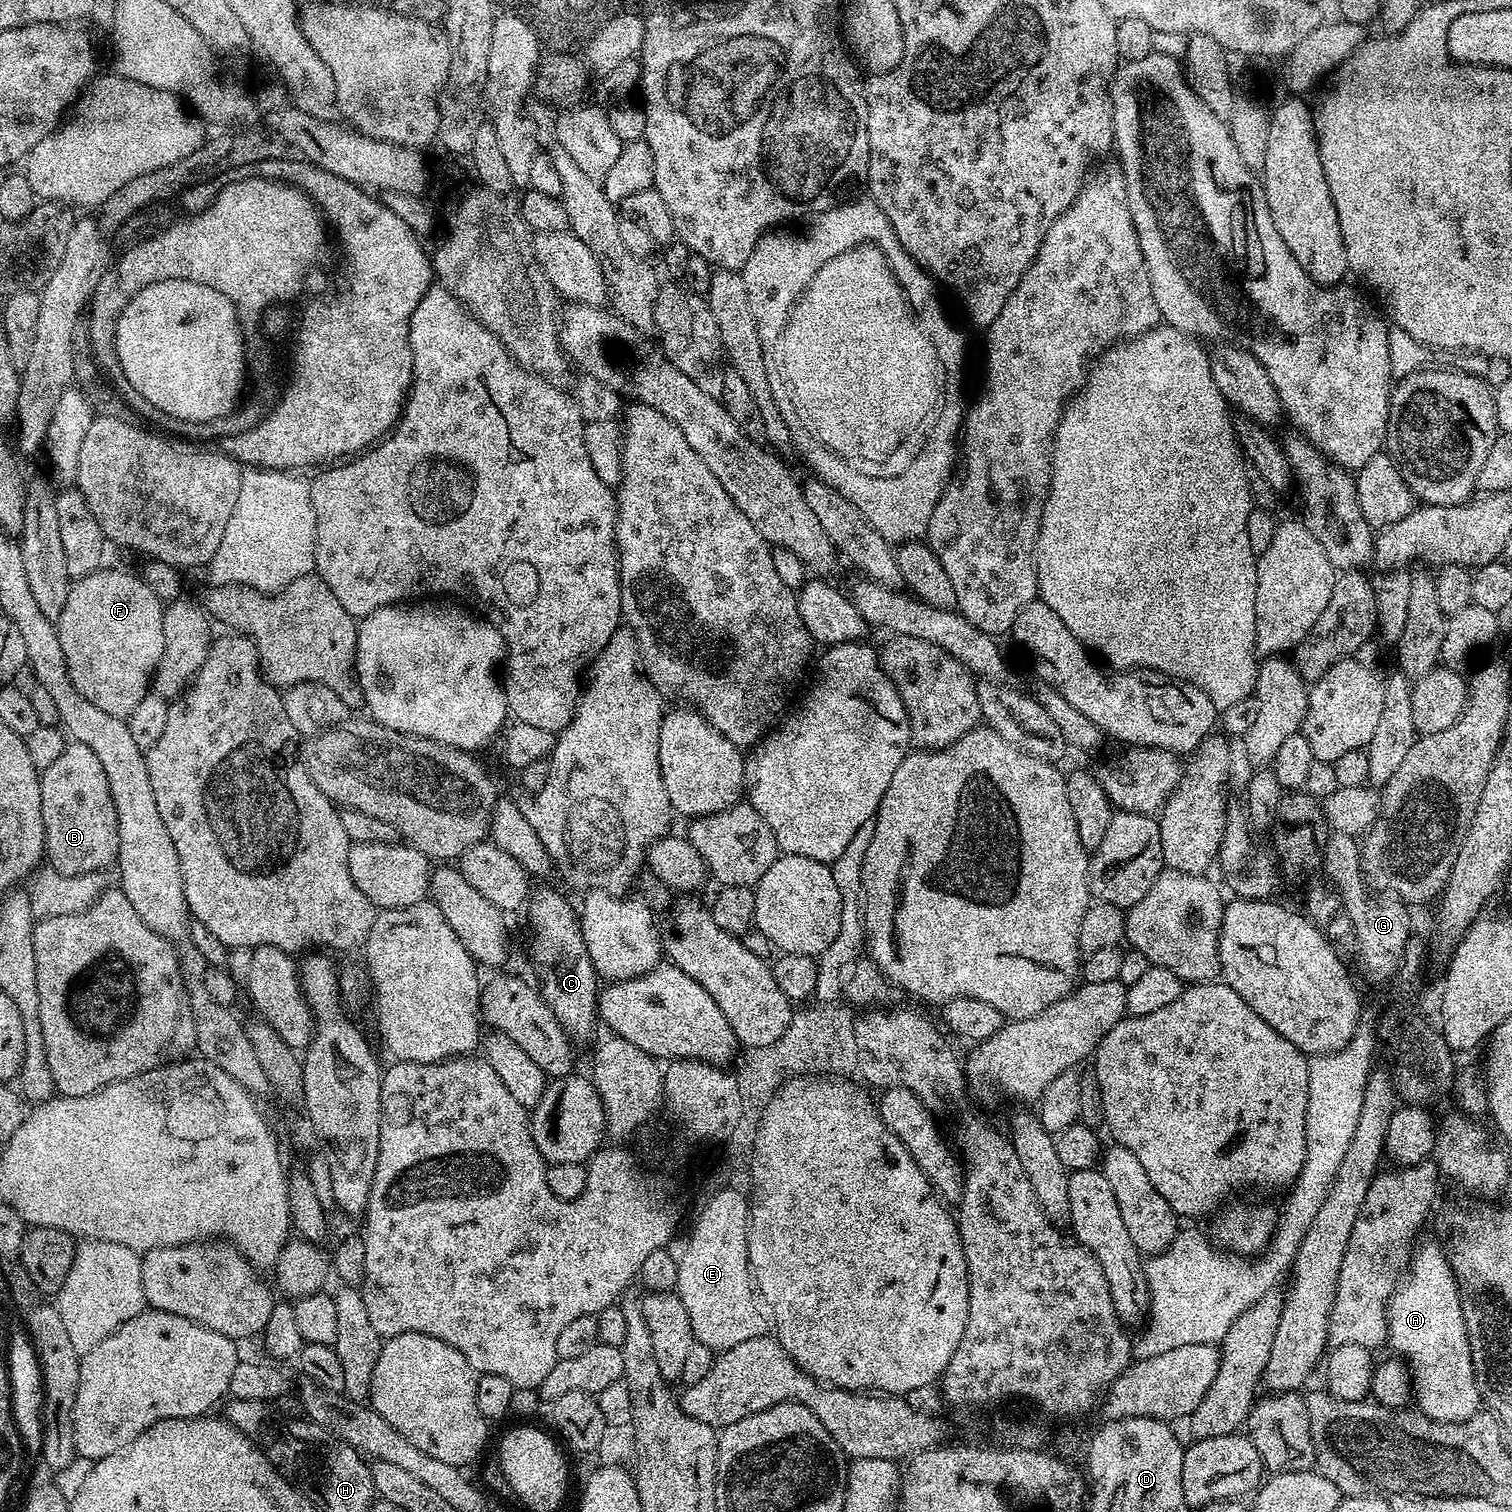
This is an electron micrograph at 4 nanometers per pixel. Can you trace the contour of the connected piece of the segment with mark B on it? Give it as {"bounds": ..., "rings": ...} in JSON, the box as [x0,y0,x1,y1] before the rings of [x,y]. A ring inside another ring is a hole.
{"bounds":[40,742,118,876],"rings":[[[75,742],[65,743],[62,755],[40,772],[40,789],[44,819],[44,851],[47,863],[52,869],[67,876],[111,869],[116,864],[118,854],[118,822],[110,786],[106,782],[106,770],[102,770],[102,762],[98,762],[94,750],[90,750],[90,746],[82,746]]]}

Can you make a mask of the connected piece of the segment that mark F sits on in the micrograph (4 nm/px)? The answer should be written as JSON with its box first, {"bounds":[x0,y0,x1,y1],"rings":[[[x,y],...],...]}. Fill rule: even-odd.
{"bounds":[55,567,165,718],"rings":[[[108,567],[79,577],[69,587],[66,606],[62,606],[62,614],[55,621],[55,626],[62,654],[66,654],[68,673],[74,686],[78,686],[78,694],[82,694],[86,702],[98,706],[98,710],[106,710],[106,714],[127,718],[134,706],[138,706],[138,702],[148,695],[152,677],[160,665],[165,605],[137,573],[135,576],[132,572],[119,572]]]}

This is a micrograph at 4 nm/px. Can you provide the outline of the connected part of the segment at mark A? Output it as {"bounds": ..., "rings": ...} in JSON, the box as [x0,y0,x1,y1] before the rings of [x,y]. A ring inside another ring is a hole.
{"bounds":[1387,1243,1482,1422],"rings":[[[1421,1243],[1415,1249],[1410,1271],[1397,1287],[1388,1306],[1387,1347],[1392,1347],[1397,1357],[1403,1358],[1412,1374],[1412,1390],[1419,1411],[1432,1420],[1458,1422],[1481,1411],[1482,1401],[1474,1374],[1474,1362],[1470,1354],[1470,1338],[1460,1305],[1460,1288],[1456,1276],[1448,1264],[1448,1257],[1441,1245]]]}

